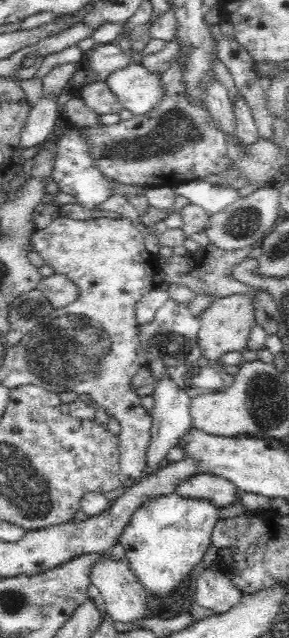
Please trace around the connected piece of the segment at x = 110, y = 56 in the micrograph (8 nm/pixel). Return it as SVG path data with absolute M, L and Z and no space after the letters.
M117 42L100 44L94 47L92 56L87 58L87 65L94 69L99 76L99 81L104 81L110 73L131 64L130 59L123 55Z

